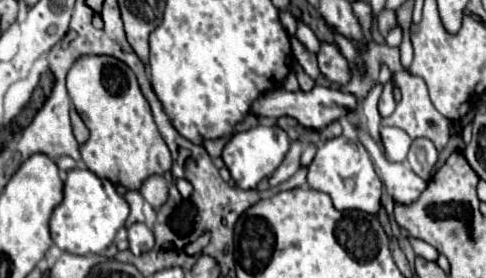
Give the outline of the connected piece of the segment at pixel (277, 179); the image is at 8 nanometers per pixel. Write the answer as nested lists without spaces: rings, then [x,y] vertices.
[[[292,143],[292,147],[290,147],[288,155],[284,157],[282,165],[270,175],[270,179],[268,179],[270,187],[276,187],[276,185],[284,183],[286,179],[290,179],[298,171],[298,167],[300,167],[300,153],[302,153],[302,143]]]

